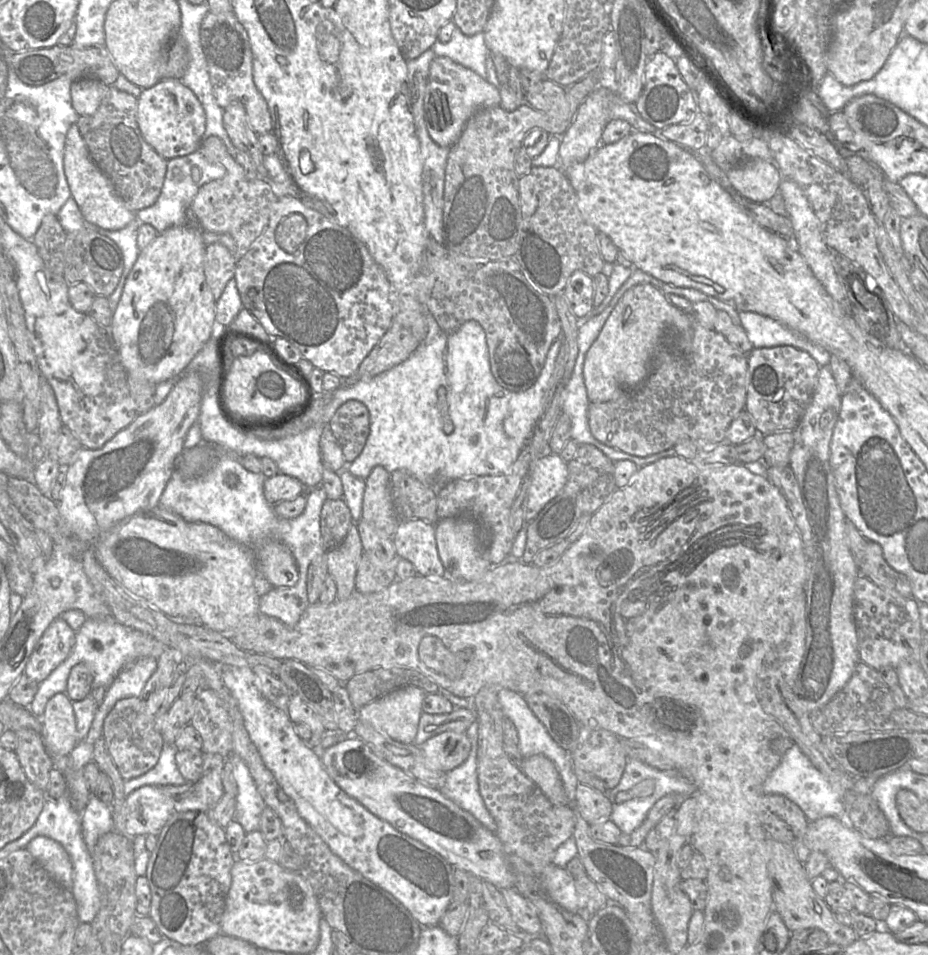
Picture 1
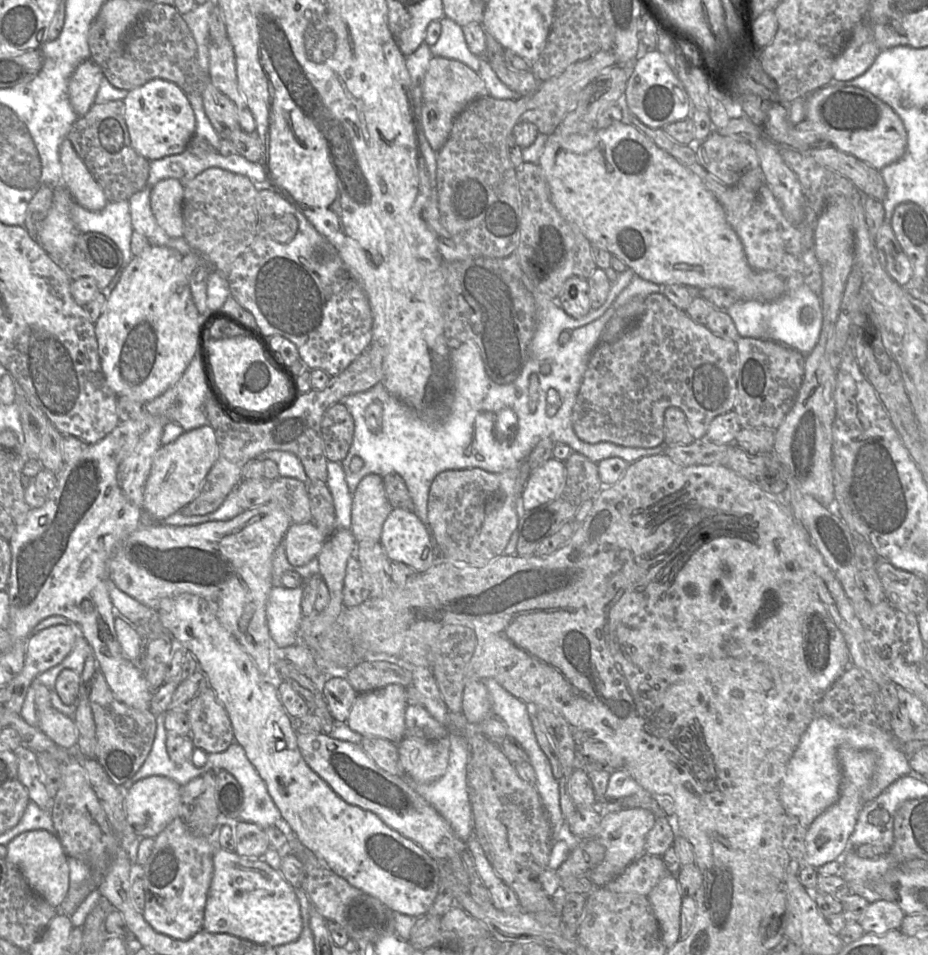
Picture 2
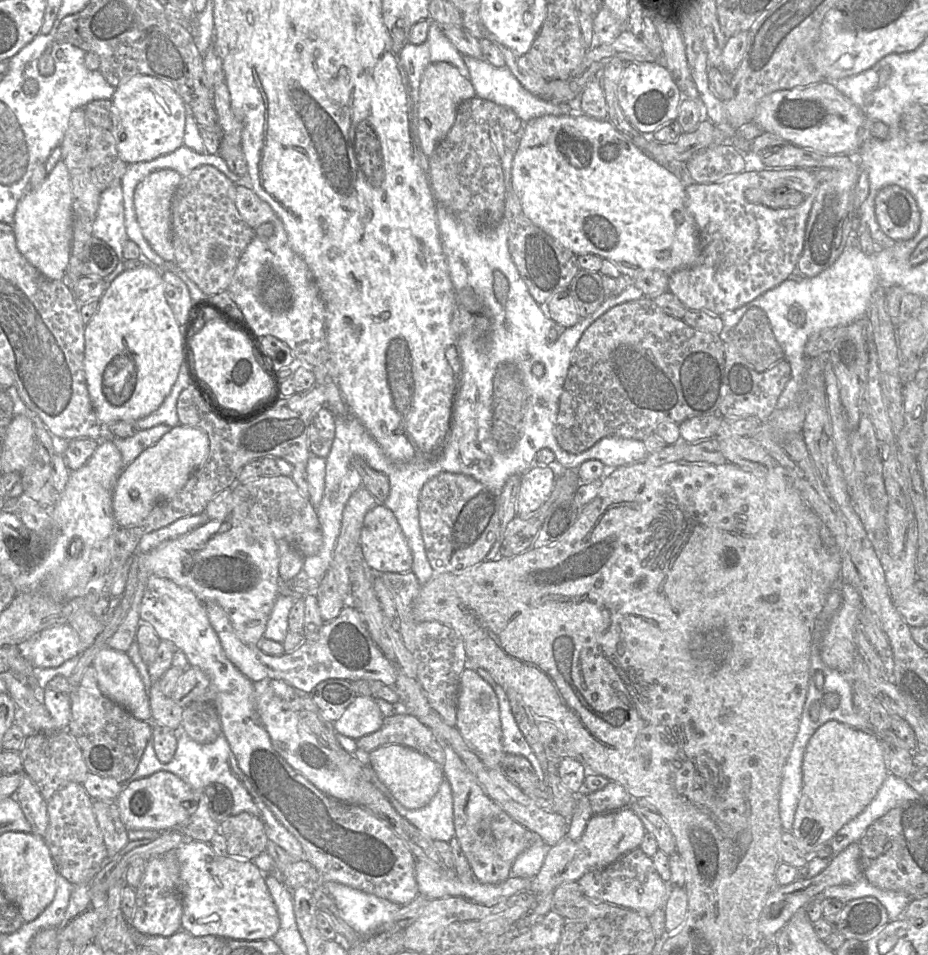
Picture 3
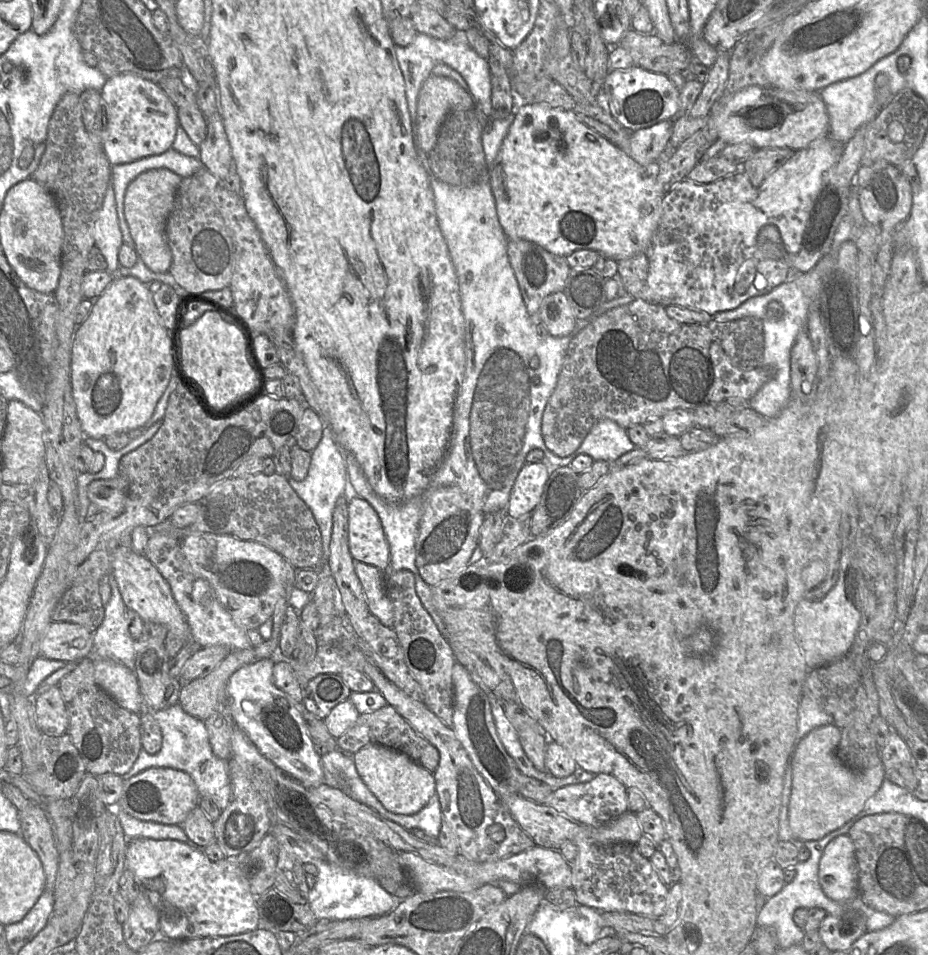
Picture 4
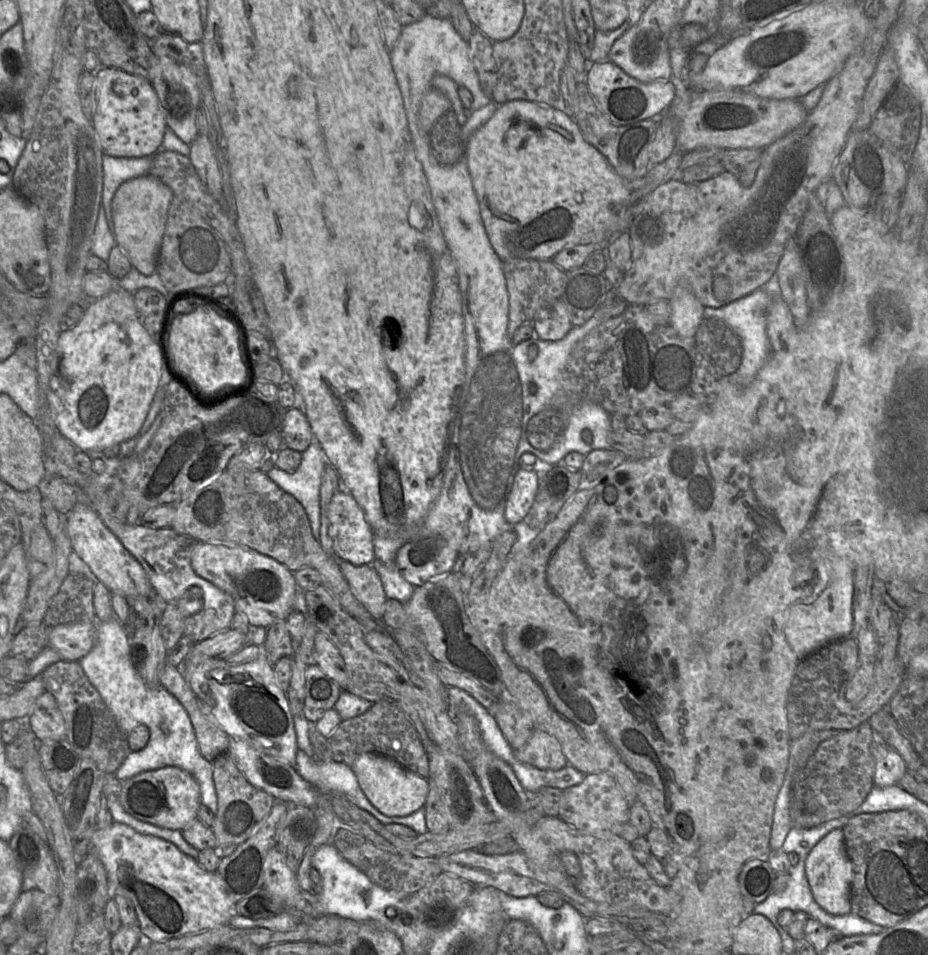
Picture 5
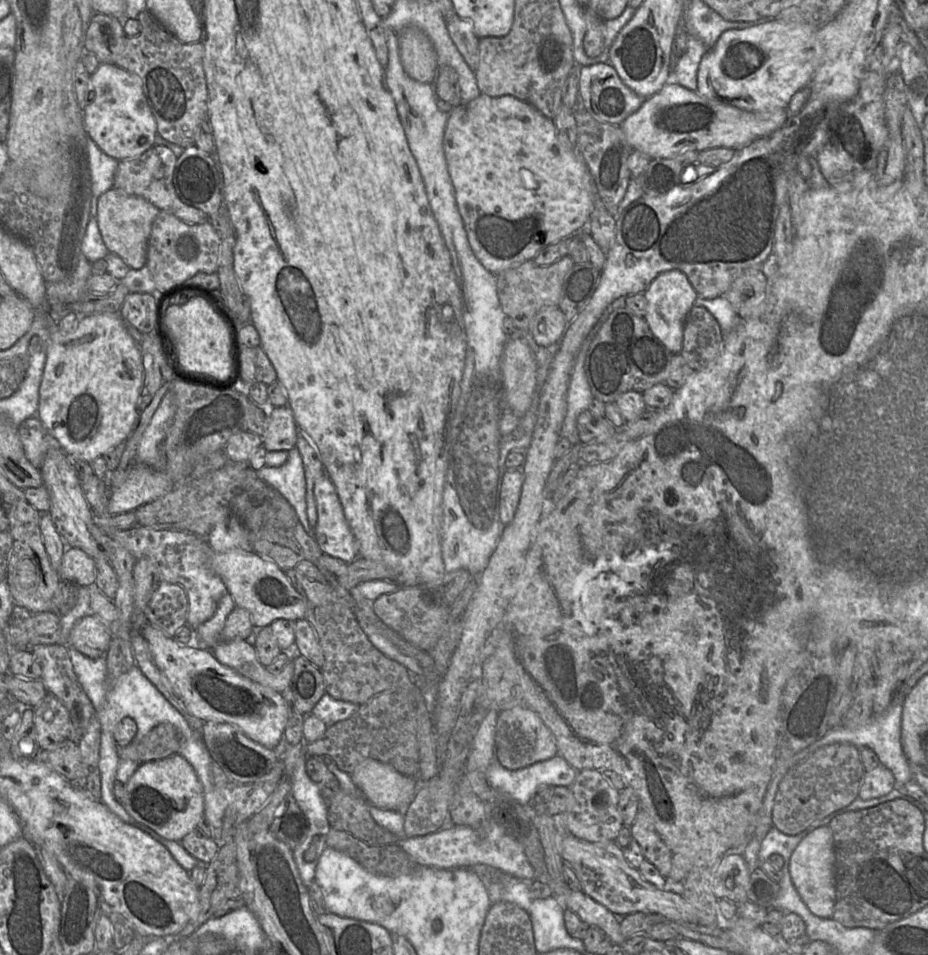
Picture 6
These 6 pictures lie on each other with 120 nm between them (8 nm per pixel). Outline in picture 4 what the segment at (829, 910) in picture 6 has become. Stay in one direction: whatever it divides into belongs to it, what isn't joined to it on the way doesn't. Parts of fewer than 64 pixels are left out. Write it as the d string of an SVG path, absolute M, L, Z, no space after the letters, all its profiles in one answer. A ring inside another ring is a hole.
M848 835L837 836L825 847L818 877L823 892L833 901L848 902L858 895L854 844Z

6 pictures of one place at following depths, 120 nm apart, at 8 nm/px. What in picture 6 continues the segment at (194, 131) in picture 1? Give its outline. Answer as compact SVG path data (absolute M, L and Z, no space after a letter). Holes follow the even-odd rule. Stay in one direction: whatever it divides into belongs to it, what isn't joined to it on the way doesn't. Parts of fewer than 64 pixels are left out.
M100 63L90 75L92 100L83 108L88 137L118 161L140 156L154 144L157 123L144 93L141 78L111 63Z

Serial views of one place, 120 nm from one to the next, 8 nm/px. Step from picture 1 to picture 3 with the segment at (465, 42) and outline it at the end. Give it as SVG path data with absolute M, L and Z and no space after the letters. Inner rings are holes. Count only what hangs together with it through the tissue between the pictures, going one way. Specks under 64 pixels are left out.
M431 21L426 41L430 48L430 63L447 62L455 66L460 74L470 79L469 70L461 54L443 32L442 26Z

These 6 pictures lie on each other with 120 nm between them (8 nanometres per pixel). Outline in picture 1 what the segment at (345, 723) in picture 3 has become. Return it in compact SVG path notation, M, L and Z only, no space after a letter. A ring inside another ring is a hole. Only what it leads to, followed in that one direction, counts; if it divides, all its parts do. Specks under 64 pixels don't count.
M416 686L397 688L360 708L357 719L395 741L414 743L426 694Z

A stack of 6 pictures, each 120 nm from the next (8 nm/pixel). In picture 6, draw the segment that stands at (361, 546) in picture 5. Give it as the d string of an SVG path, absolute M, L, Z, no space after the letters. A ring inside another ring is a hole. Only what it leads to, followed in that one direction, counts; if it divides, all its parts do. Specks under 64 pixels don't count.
M327 476L315 481L317 524L313 536L322 552L346 563L359 557L358 542L345 518L335 485Z

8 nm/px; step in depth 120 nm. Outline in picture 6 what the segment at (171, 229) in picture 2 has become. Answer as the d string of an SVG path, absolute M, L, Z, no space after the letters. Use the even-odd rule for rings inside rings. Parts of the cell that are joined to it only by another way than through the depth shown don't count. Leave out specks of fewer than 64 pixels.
M111 188L97 200L96 219L103 242L109 253L120 256L132 269L140 269L147 262L148 239L152 223L160 210L142 197L130 195L122 189Z

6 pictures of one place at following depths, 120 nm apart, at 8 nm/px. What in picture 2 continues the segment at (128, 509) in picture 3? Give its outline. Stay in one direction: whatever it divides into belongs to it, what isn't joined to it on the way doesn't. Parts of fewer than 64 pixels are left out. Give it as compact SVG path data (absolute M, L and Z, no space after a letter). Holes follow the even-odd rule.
M204 425L185 431L175 441L162 445L155 453L147 478L143 510L157 519L164 519L190 503L218 457L218 444L214 430Z

